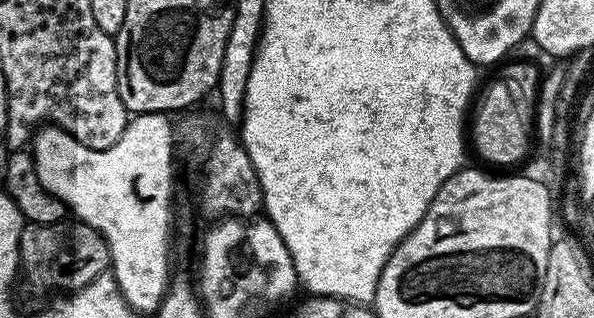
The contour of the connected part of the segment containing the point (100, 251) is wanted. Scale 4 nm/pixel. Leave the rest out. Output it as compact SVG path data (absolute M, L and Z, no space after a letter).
M79 221L54 224L25 222L20 234L20 271L32 287L40 291L71 293L80 291L87 283L109 270L108 246L90 225Z

